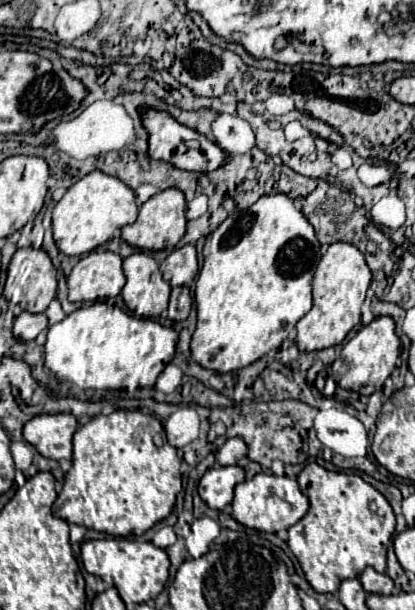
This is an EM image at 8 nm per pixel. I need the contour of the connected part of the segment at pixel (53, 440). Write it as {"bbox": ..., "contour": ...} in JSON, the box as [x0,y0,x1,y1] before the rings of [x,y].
{"bbox":[24,414,78,460],"contour":[[[38,414],[24,424],[24,440],[30,442],[42,456],[60,460],[72,458],[72,434],[78,422],[72,414]]]}

